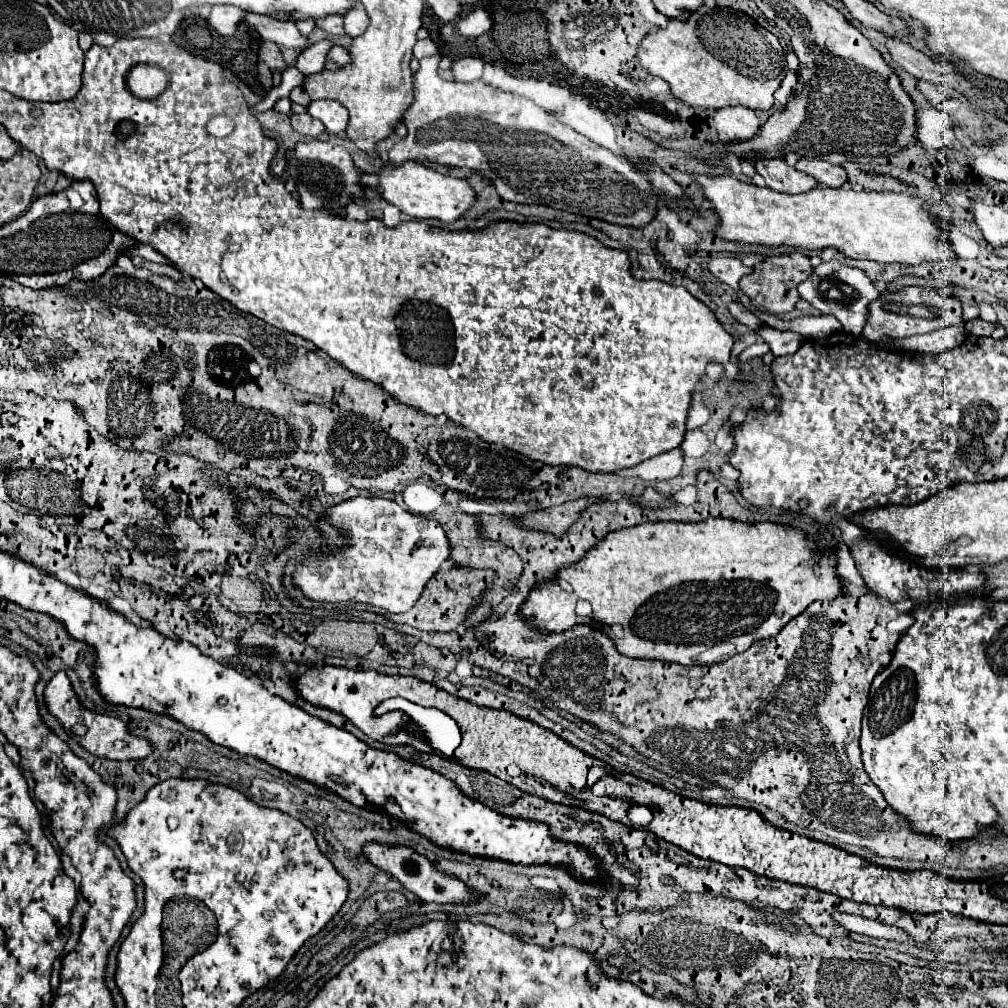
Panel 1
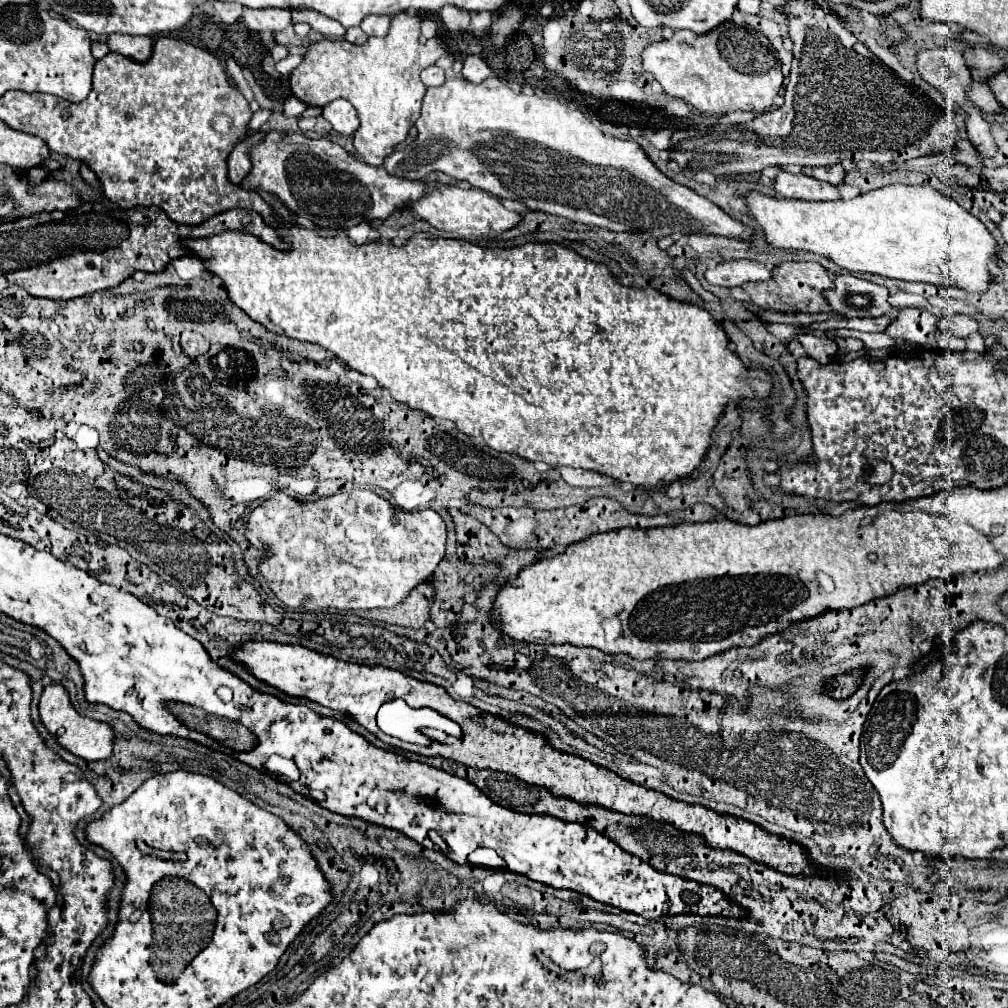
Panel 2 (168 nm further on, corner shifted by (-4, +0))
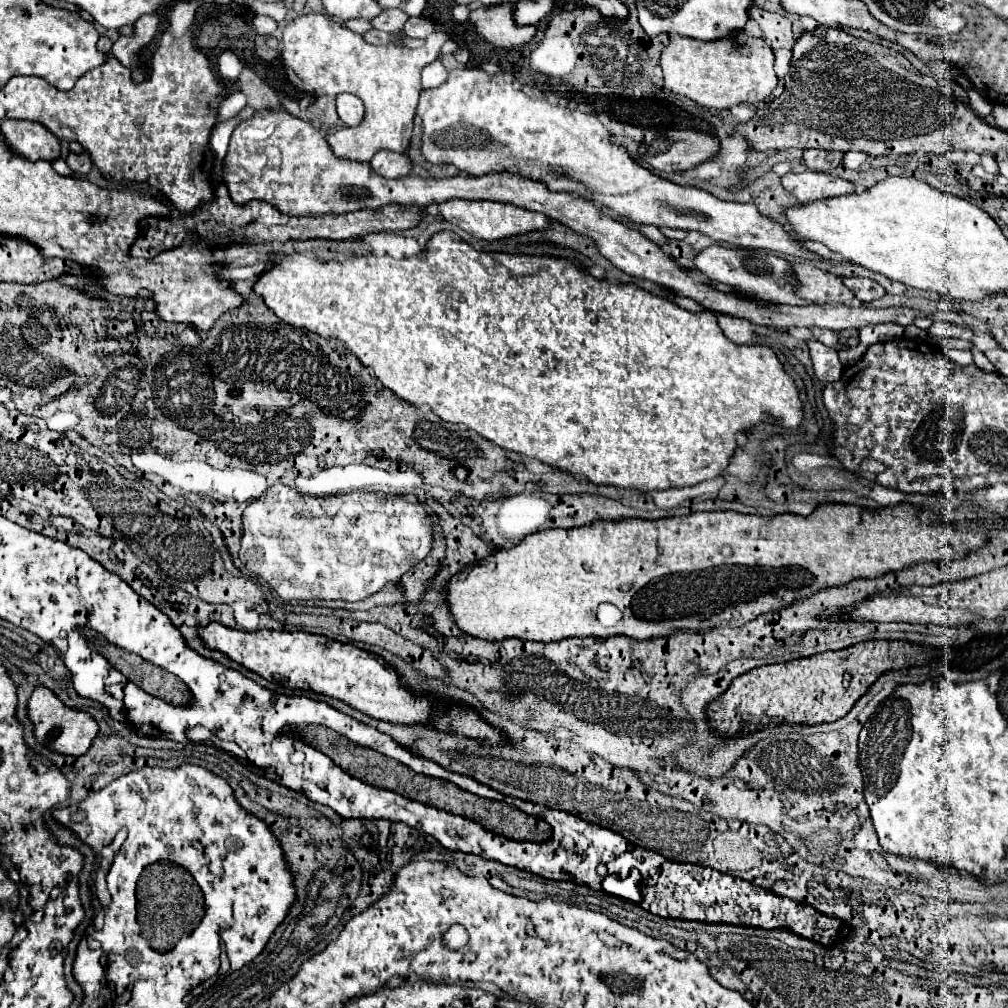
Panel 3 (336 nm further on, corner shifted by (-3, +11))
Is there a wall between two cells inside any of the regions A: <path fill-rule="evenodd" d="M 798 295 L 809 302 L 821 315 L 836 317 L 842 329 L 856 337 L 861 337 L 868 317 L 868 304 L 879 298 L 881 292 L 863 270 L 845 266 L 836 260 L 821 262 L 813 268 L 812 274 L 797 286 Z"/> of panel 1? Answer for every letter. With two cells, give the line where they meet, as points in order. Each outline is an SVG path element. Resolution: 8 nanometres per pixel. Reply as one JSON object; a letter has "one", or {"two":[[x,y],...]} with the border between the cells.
{"A":"one"}

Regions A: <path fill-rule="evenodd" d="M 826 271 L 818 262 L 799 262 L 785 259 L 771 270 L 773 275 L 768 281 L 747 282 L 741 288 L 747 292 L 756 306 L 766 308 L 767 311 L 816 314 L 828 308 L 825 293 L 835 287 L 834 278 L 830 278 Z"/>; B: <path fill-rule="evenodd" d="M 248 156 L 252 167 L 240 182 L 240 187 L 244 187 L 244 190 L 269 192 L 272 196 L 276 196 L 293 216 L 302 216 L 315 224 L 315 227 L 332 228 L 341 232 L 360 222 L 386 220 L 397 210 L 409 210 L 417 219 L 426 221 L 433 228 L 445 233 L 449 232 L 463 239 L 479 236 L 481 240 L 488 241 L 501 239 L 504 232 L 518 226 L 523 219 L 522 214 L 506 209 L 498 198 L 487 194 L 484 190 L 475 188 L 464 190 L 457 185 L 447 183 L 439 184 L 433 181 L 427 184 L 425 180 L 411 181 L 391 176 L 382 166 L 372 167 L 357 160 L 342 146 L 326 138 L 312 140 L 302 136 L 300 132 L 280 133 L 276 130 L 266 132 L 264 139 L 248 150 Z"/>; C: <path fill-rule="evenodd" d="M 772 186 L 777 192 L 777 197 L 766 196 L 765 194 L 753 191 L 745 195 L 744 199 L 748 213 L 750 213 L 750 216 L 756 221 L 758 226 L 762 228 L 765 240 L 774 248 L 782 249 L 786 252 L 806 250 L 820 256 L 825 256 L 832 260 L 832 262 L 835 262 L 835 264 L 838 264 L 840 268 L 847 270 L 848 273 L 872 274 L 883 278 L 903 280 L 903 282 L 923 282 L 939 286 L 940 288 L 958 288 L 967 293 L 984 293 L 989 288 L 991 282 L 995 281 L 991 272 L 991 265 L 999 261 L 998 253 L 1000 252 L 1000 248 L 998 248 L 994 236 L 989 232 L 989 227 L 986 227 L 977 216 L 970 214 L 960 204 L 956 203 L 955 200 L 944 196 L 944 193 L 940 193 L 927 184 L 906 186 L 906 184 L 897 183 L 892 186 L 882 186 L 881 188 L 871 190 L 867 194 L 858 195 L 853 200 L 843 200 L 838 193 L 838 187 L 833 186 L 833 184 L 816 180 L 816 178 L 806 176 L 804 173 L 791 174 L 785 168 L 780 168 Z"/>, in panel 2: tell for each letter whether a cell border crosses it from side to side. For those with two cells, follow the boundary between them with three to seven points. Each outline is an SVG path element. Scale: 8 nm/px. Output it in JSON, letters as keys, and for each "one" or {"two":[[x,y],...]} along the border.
{"A":"one","B":{"two":[[428,184],[426,192],[414,201],[408,207],[409,209]]},"C":{"two":[[777,197],[812,201],[840,199]]}}

